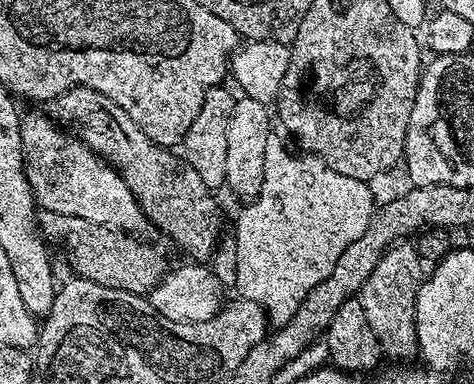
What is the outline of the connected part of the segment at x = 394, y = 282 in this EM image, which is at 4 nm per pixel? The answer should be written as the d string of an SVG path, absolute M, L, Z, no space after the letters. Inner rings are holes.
M400 242L388 249L380 257L378 266L374 266L374 274L366 278L359 290L358 298L362 302L362 310L366 310L366 319L374 334L378 334L380 351L392 362L408 362L417 355L416 346L416 299L425 269L415 247L408 242Z

